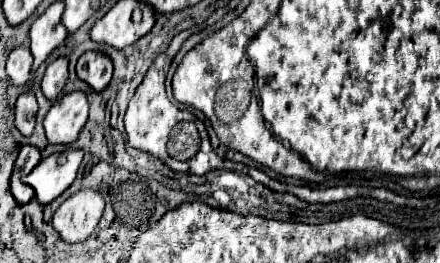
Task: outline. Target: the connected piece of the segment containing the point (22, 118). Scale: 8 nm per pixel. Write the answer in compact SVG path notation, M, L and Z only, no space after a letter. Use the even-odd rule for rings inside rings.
M32 92L20 94L18 100L16 100L16 128L24 136L30 136L34 132L36 112L38 112L38 104L36 104L34 94Z

